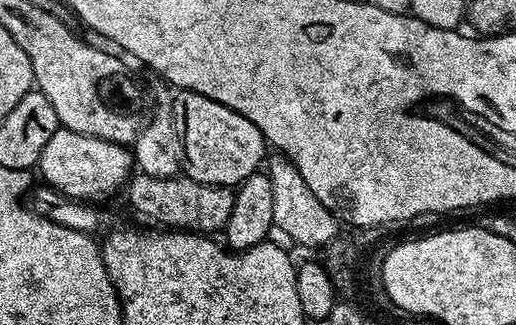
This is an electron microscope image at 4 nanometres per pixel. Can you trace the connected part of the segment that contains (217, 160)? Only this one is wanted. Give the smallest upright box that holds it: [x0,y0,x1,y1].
[180,91,268,188]

